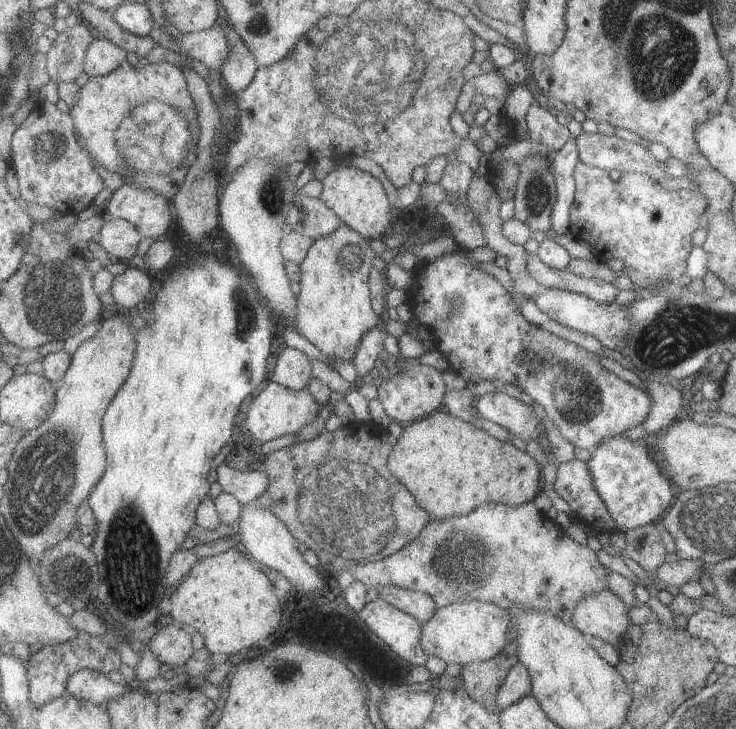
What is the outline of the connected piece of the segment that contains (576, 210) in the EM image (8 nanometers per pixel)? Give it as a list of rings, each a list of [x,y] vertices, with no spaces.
[[[576,163],[575,199],[571,206],[569,233],[577,240],[588,242],[593,248],[596,259],[606,263],[610,258],[623,260],[624,272],[629,275],[635,286],[648,295],[660,294],[668,299],[679,299],[687,292],[693,278],[687,271],[687,256],[695,247],[692,233],[698,230],[698,218],[707,210],[708,199],[702,191],[689,189],[666,190],[662,184],[640,173],[621,173],[618,182],[610,179],[609,171],[600,167]]]

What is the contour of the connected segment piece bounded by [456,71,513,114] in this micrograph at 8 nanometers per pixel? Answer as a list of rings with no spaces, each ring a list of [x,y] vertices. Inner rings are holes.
[[[498,71],[482,73],[464,84],[456,109],[462,114],[468,111],[475,94],[482,94],[485,98],[496,97],[504,100],[512,91],[513,86],[509,85],[509,82]]]

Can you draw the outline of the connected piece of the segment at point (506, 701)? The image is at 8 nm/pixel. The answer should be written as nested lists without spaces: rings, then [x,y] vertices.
[[[518,661],[497,690],[498,711],[529,697],[532,692],[531,674],[528,667]]]

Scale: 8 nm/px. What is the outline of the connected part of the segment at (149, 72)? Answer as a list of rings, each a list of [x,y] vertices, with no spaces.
[[[126,59],[111,75],[90,78],[72,114],[85,146],[102,166],[123,175],[127,184],[156,189],[168,198],[178,196],[203,135],[195,97],[182,67],[167,61],[148,64]]]

